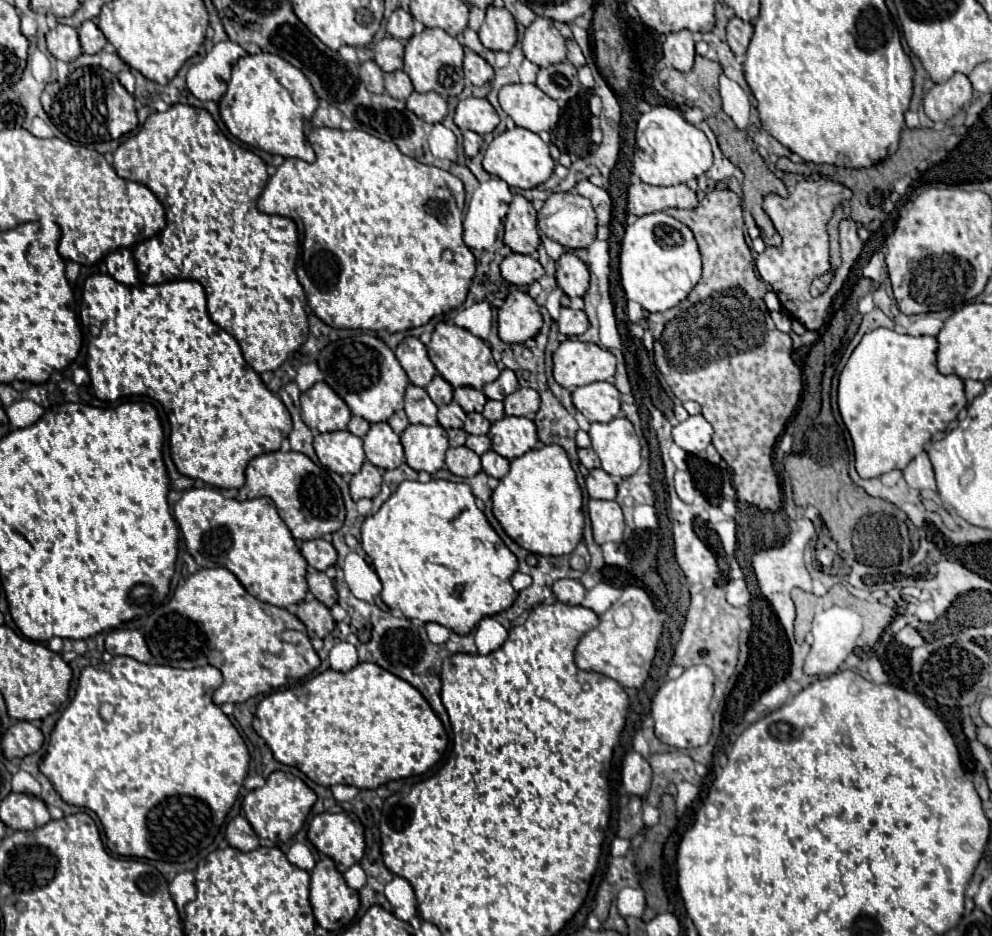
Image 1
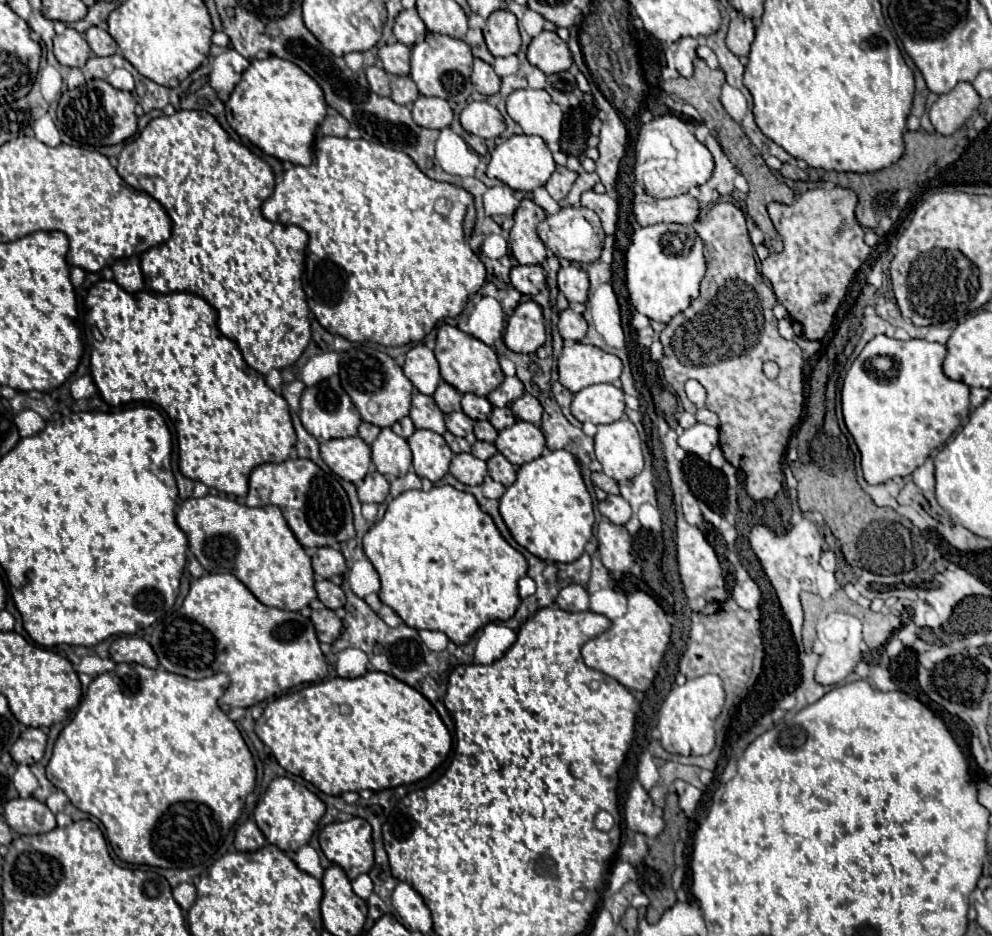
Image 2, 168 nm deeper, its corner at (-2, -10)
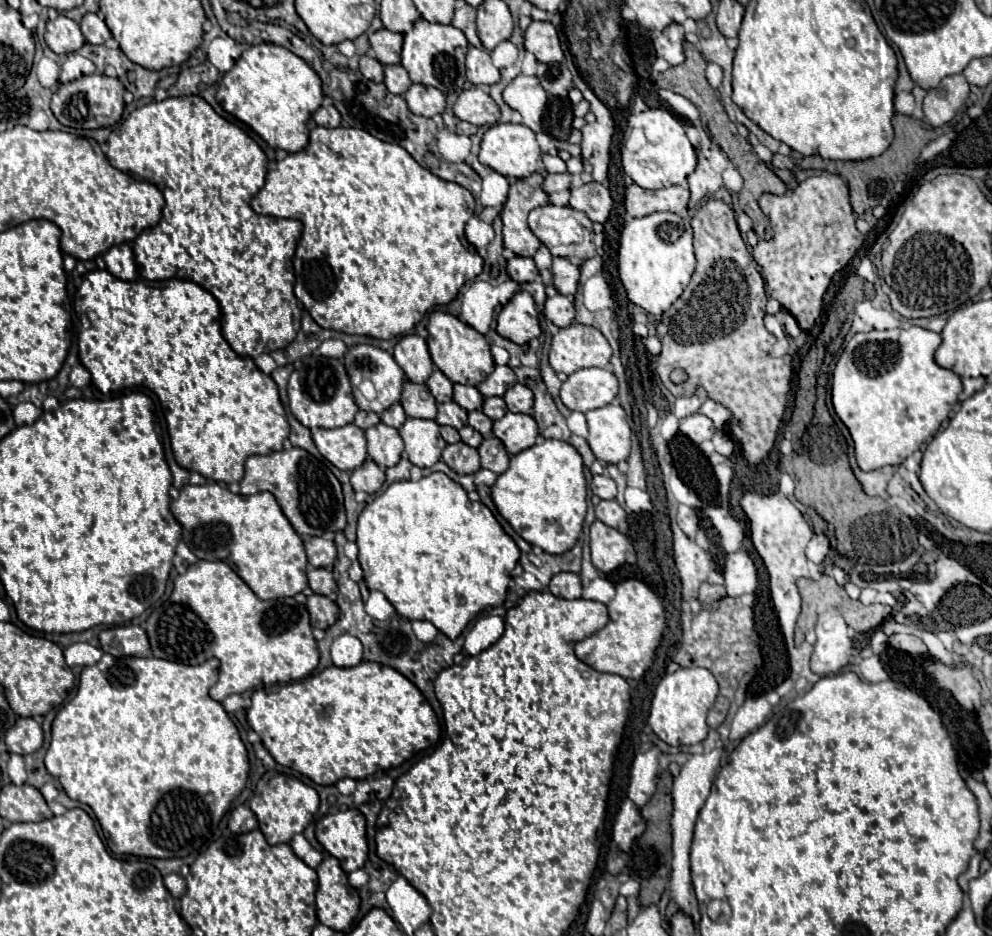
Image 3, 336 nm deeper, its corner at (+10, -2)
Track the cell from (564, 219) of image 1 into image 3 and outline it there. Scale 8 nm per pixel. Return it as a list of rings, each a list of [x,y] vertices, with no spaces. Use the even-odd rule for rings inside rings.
[[[554,204],[538,206],[530,212],[528,224],[530,224],[530,230],[540,238],[540,242],[552,252],[552,256],[566,256],[566,258],[580,258],[580,260],[596,256],[592,222],[588,220],[586,214],[582,214],[570,206],[566,206],[566,208],[554,206]]]

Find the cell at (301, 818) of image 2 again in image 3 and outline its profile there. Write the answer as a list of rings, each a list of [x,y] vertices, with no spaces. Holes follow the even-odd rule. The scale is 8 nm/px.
[[[274,774],[268,780],[264,776],[258,782],[250,808],[258,816],[260,830],[264,832],[268,844],[282,844],[282,842],[290,842],[294,834],[300,834],[310,824],[310,820],[318,812],[318,804],[320,804],[318,792],[312,786],[304,784],[302,780],[298,780],[294,776]]]

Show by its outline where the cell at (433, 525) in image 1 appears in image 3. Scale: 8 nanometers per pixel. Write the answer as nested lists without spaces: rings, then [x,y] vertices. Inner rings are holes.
[[[432,472],[418,482],[404,480],[390,484],[358,516],[356,544],[366,586],[380,590],[400,616],[428,620],[450,640],[456,640],[482,610],[504,604],[510,572],[520,558],[520,548],[504,532],[494,514],[482,502],[472,502],[466,490],[444,472]]]

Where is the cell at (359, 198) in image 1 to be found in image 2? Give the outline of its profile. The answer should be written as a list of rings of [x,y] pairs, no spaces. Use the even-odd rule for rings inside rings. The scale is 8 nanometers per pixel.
[[[320,136],[314,144],[314,162],[310,166],[294,166],[286,170],[282,180],[276,184],[274,194],[262,204],[262,214],[270,222],[294,224],[302,228],[304,232],[308,232],[310,254],[306,254],[306,270],[304,270],[304,292],[308,296],[308,306],[324,330],[352,342],[368,340],[382,346],[404,346],[410,342],[418,342],[436,326],[438,320],[456,318],[464,310],[468,298],[480,290],[486,278],[484,264],[478,260],[478,256],[472,252],[466,240],[466,234],[470,228],[464,226],[464,222],[468,216],[472,216],[470,222],[474,220],[472,194],[468,194],[464,188],[458,188],[454,184],[436,182],[428,178],[426,174],[418,170],[418,166],[412,162],[410,156],[398,150],[384,148],[382,144],[376,144],[376,142],[366,142],[362,138],[350,140],[350,138],[336,138],[336,136]]]

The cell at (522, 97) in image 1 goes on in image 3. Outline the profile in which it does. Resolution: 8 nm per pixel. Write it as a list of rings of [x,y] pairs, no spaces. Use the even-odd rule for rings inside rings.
[[[516,76],[504,90],[504,100],[510,108],[522,114],[522,124],[532,128],[534,132],[540,130],[540,120],[544,106],[548,102],[548,94],[542,88],[536,76]]]

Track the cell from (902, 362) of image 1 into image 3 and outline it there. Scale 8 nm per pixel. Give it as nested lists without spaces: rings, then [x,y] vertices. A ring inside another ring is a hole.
[[[894,328],[894,330],[872,330],[868,334],[856,334],[844,348],[834,374],[832,374],[832,402],[838,418],[848,426],[856,444],[854,454],[862,470],[876,470],[886,464],[898,466],[910,454],[914,454],[922,442],[926,442],[942,422],[948,420],[958,396],[962,392],[960,376],[934,362],[934,352],[940,346],[942,336],[920,328]]]

